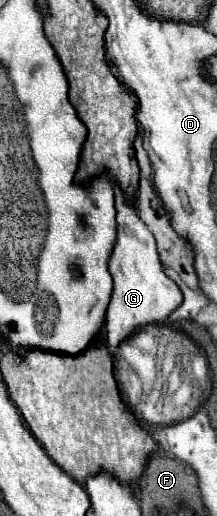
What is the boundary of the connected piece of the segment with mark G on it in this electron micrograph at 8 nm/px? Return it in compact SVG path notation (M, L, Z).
M115 187L115 209L117 209L117 235L113 253L109 255L109 273L113 277L113 293L111 303L107 307L105 331L107 331L107 347L109 351L117 349L117 345L137 329L137 325L149 323L165 323L169 313L175 311L181 301L181 289L165 275L165 269L159 259L157 243L153 233L141 221L137 209L133 207L133 199Z

